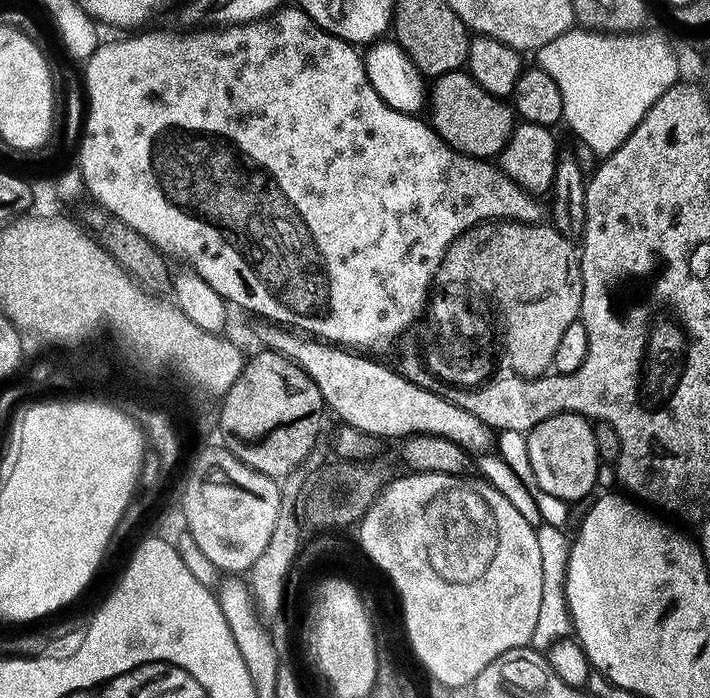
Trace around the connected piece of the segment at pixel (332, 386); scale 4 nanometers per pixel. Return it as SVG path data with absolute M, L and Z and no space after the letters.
M267 321L256 323L254 332L257 338L263 343L265 349L281 353L290 358L296 364L302 366L310 378L319 388L327 409L339 417L343 424L354 426L355 429L362 430L379 439L398 438L404 440L412 435L442 436L458 443L467 452L473 454L484 454L491 451L493 429L490 429L482 420L479 420L472 412L467 412L464 408L451 404L437 396L434 392L429 392L412 384L397 369L388 368L386 365L366 358L364 354L334 345L327 341L303 336L297 331L288 329L281 325L275 325Z

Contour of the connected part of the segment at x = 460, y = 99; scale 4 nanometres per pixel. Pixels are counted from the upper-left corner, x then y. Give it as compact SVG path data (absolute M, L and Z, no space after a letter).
M464 70L435 77L426 104L430 112L432 108L432 129L463 156L476 156L479 160L499 157L518 123L507 99L482 90L482 86L478 86L478 82L474 82L474 78Z

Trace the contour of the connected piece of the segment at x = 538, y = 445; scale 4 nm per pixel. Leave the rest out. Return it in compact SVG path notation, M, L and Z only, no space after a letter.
M563 412L546 418L546 422L538 422L538 426L526 433L528 468L541 493L544 491L556 500L580 500L583 496L593 495L602 457L591 427L593 425L577 412Z

